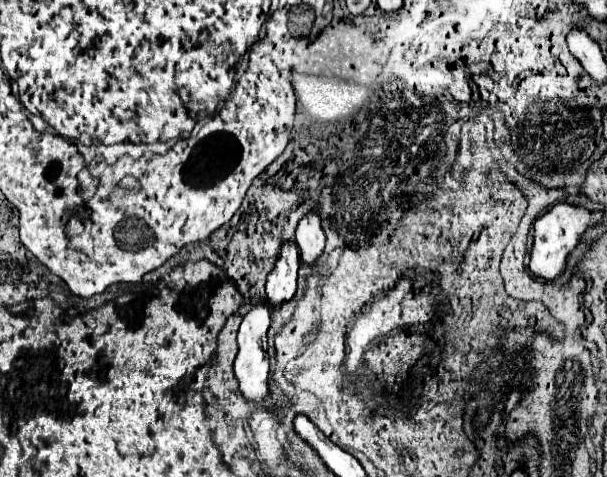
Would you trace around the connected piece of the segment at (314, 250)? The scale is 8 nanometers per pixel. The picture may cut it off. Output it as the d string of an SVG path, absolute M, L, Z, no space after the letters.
M317 210L305 214L295 230L295 240L301 250L301 262L313 264L325 246L325 232L321 228L321 216Z

